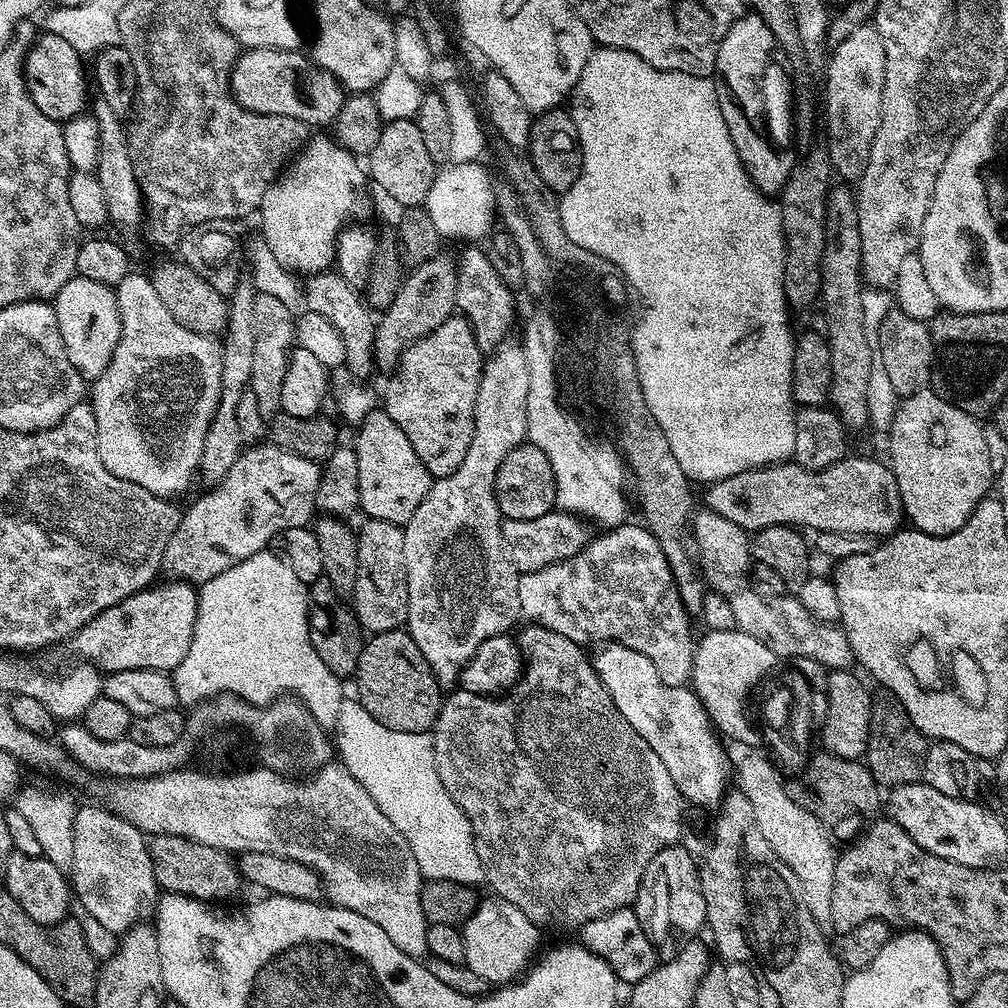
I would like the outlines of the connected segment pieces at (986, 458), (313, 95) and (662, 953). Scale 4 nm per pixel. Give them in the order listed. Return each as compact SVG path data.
M931 390L915 392L913 396L903 397L903 399L899 401L892 428L886 434L886 440L888 440L888 457L886 457L886 460L891 467L894 478L897 480L897 493L901 496L903 515L906 517L908 524L909 522L912 523L909 525L911 525L915 531L925 532L931 536L954 534L954 530L961 528L970 518L970 514L974 514L974 510L989 495L988 487L994 484L994 473L991 470L990 455L986 446L986 438L984 437L985 429L985 425L981 423L977 417L958 410L958 406L946 402L938 393Z
M250 48L237 55L232 66L230 77L230 91L232 96L246 110L258 114L278 114L286 118L298 118L303 124L331 125L338 112L342 109L346 97L345 89L341 88L339 80L334 79L328 72L322 71L312 63L303 51L278 50L277 48Z
M680 842L672 844L666 850L658 850L658 854L650 858L650 866L646 866L646 874L642 874L634 907L638 922L642 922L642 930L646 930L646 938L650 938L657 957L664 962L673 960L689 942L701 935L700 928L702 932L706 924L706 898L702 898L700 889L697 857L691 856Z

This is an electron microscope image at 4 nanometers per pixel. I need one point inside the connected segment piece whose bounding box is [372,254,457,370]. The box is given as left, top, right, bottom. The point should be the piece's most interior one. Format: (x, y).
(427, 297)

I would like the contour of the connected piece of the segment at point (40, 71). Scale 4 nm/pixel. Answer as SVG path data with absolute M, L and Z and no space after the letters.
M45 31L43 34L37 35L35 42L32 43L32 48L29 50L27 58L24 59L24 81L30 98L34 98L34 106L38 106L38 110L42 110L42 114L46 114L46 118L57 122L73 120L75 116L81 115L87 109L84 107L88 104L90 76L87 71L84 73L84 64L80 60L83 60L82 54L78 50L74 50L74 46L70 46L70 42L66 42L66 38L53 32Z

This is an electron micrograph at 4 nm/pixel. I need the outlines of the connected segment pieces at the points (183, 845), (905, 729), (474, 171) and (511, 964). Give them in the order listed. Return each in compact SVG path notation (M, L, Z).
M154 836L148 845L152 869L157 885L164 892L173 892L205 902L224 902L242 888L240 869L229 853L214 846L202 846L191 838L181 836Z
M883 690L877 693L872 696L870 706L870 734L866 753L868 769L884 790L891 790L903 784L919 784L924 779L929 737L920 733L918 726L914 726L906 706L898 702L894 693Z
M458 163L447 165L437 171L430 191L425 198L424 211L433 222L437 233L443 238L462 238L464 242L482 242L492 233L496 224L496 196L493 180L481 163Z
M488 894L485 900L483 897L477 903L470 918L464 921L462 931L466 946L463 965L484 978L489 986L513 983L533 963L542 935L538 925L526 918L526 914L522 914L514 902L506 902L506 898L495 894Z

